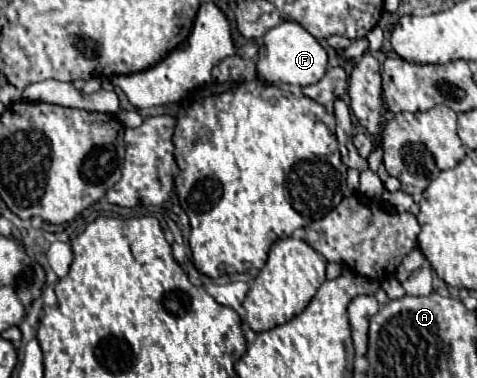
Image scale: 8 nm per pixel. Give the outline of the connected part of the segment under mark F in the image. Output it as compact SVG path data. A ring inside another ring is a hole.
M282 22L280 26L266 32L264 42L258 50L256 74L258 80L262 80L268 86L276 82L292 84L292 86L310 86L324 76L326 66L328 66L326 50L316 42L316 38L296 22Z

